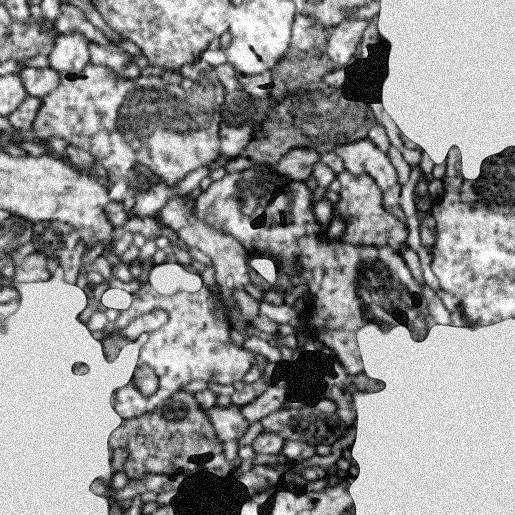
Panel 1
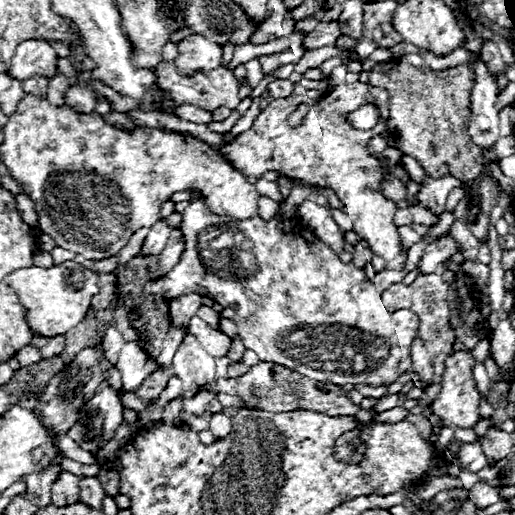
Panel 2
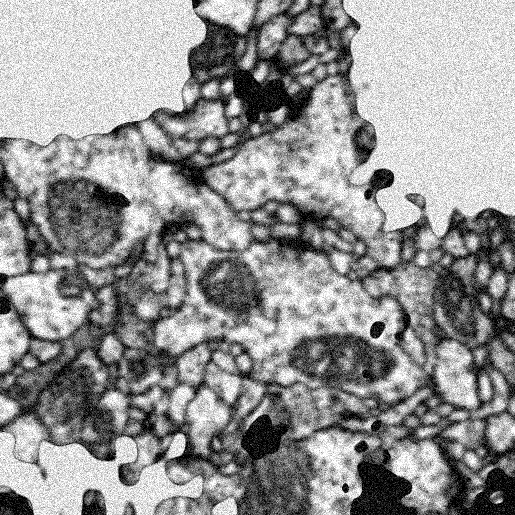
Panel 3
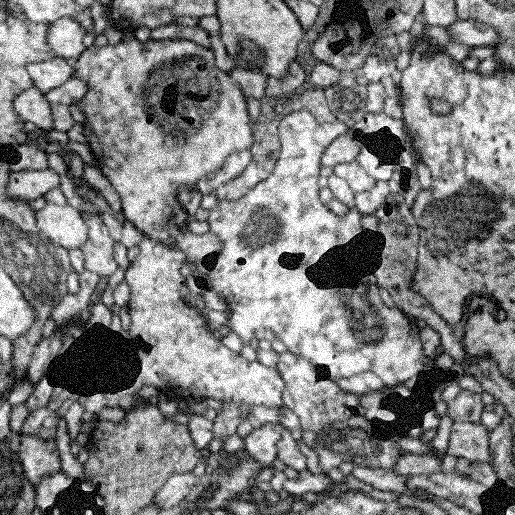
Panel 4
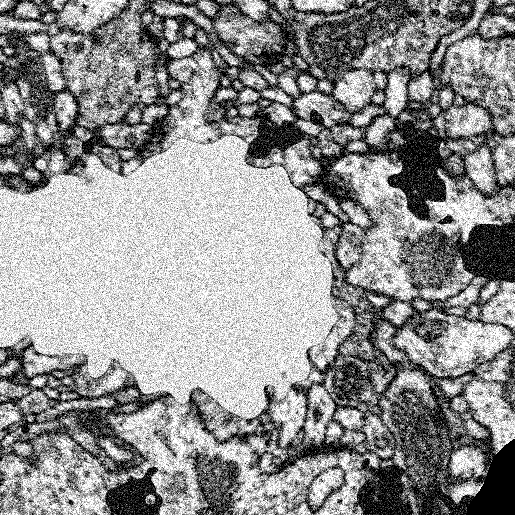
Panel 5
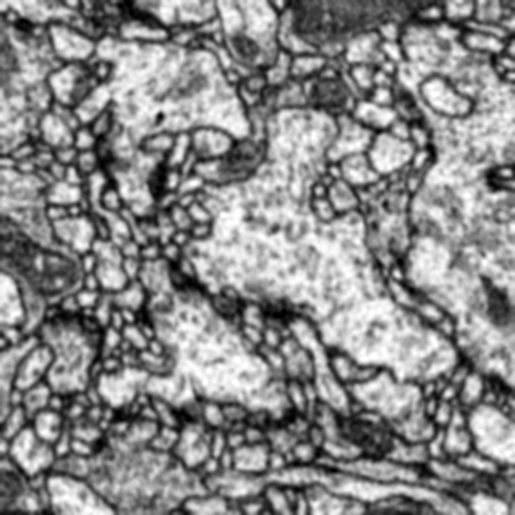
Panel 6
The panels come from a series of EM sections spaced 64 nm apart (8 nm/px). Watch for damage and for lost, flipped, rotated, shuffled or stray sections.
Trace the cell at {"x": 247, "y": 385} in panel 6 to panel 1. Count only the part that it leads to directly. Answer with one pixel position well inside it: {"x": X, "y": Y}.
{"x": 196, "y": 344}

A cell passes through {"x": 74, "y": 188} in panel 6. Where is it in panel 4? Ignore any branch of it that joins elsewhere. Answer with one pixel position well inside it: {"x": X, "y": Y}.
{"x": 24, "y": 186}

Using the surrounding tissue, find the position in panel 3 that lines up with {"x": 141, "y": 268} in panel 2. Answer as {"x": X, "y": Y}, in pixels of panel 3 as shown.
{"x": 141, "y": 279}

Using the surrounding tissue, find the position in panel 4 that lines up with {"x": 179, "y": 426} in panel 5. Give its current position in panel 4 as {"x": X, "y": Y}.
{"x": 424, "y": 276}

